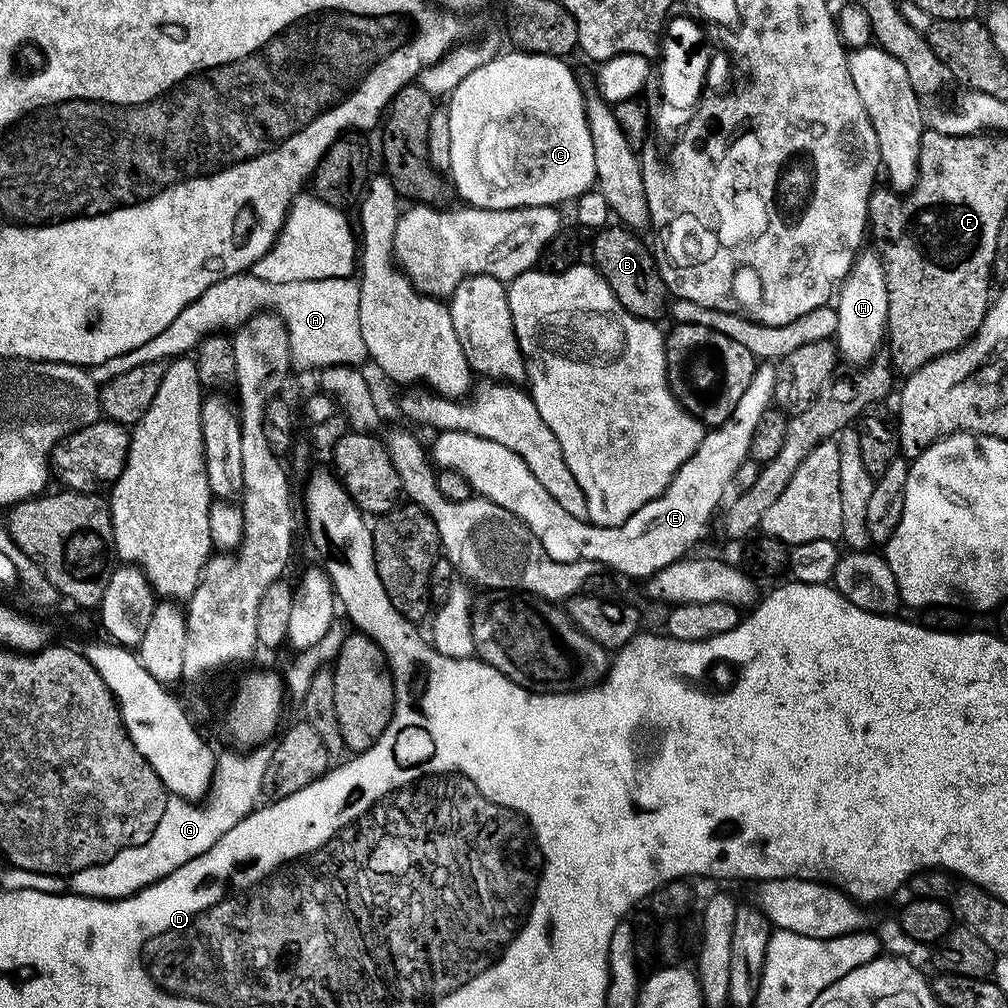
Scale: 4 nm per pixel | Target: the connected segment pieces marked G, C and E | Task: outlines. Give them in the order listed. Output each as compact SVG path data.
M263 744L240 752L221 751L217 755L211 786L211 791L216 792L216 800L193 802L169 798L154 834L150 834L145 843L122 849L109 861L78 870L70 878L71 891L77 896L92 896L95 900L120 900L124 896L134 896L146 886L178 870L178 866L210 851L230 831L233 823L246 815L244 802L234 787L239 784L241 776L258 778L264 774L272 750L269 745Z
M519 50L497 54L493 60L478 66L474 74L466 74L462 82L458 82L456 89L446 100L446 109L450 124L450 184L461 196L465 205L486 210L510 210L511 208L537 208L538 206L560 206L563 200L575 201L584 195L597 183L595 170L594 141L591 137L590 126L585 108L586 93L580 89L576 76L567 68L565 61L558 56L544 56L538 53L528 53Z
M764 362L757 367L754 378L750 378L750 386L746 386L738 406L734 406L734 414L724 424L713 427L704 437L704 441L696 453L676 471L676 477L668 484L668 488L658 498L646 502L626 522L621 524L594 524L587 519L579 520L573 514L567 513L539 482L530 470L530 466L512 449L499 445L498 442L483 440L469 432L450 432L440 430L435 433L436 441L430 444L430 460L437 469L451 470L462 474L470 482L473 493L479 494L483 499L494 502L506 510L510 510L519 518L529 530L542 542L546 554L554 558L554 562L594 562L601 569L613 568L624 576L642 576L649 578L655 572L670 566L676 560L683 560L693 550L692 547L704 536L704 527L708 519L716 512L724 491L735 481L739 467L749 459L750 442L754 438L754 426L758 426L758 418L770 407L773 407L775 394L775 367Z

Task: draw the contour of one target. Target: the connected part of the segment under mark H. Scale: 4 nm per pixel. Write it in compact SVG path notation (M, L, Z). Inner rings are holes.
M863 249L857 253L848 275L841 281L835 305L838 314L838 330L835 341L839 355L856 366L871 363L880 344L886 338L889 316L889 291L886 290L885 268L875 249Z

